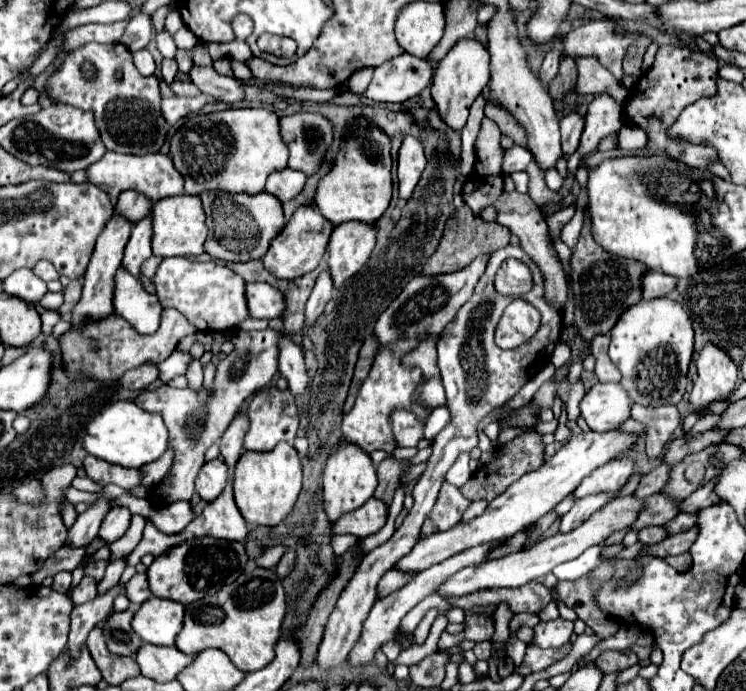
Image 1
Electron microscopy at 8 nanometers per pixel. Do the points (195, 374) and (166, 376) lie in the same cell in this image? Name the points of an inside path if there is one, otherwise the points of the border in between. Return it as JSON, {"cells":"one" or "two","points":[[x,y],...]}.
{"cells":"two","points":[[185,375],[186,370],[188,370],[188,364],[192,362],[193,359]]}

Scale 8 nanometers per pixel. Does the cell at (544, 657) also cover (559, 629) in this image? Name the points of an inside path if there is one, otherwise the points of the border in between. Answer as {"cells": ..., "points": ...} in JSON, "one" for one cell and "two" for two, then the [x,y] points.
{"cells":"two","points":[[530,644],[536,645],[541,649],[558,649],[559,647],[562,647],[563,645],[566,645],[569,642]]}

